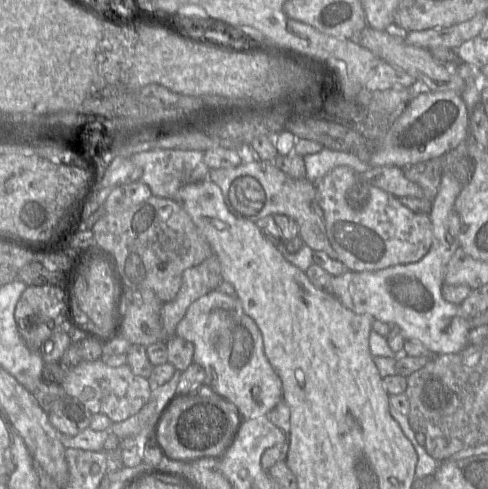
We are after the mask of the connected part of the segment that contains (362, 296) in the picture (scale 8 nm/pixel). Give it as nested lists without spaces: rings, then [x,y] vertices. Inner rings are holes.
[[[450,172],[442,175],[440,187],[430,209],[432,224],[432,244],[427,254],[418,262],[400,264],[377,271],[350,271],[331,279],[331,293],[349,310],[356,314],[369,314],[376,320],[396,324],[405,340],[421,342],[434,355],[459,353],[468,345],[470,332],[469,318],[463,314],[460,305],[445,301],[441,295],[442,285],[448,262],[459,248],[458,233],[460,218],[455,209],[455,201],[463,185]]]

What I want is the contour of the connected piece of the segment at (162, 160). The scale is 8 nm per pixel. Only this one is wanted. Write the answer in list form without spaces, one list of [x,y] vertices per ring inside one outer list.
[[[154,149],[133,154],[130,159],[143,170],[141,181],[150,187],[153,196],[174,201],[177,201],[177,193],[183,186],[206,180],[210,173],[202,151]]]

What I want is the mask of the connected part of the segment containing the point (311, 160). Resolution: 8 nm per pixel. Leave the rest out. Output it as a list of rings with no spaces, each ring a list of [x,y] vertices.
[[[323,148],[320,152],[303,156],[306,167],[306,179],[318,182],[327,173],[338,166],[348,166],[357,173],[370,170],[372,167],[361,161],[354,153]]]

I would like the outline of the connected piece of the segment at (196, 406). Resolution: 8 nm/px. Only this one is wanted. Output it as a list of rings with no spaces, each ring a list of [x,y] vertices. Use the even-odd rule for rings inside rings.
[[[216,393],[178,398],[162,417],[157,429],[157,442],[162,451],[174,460],[191,462],[204,457],[220,458],[242,423],[237,408]]]

